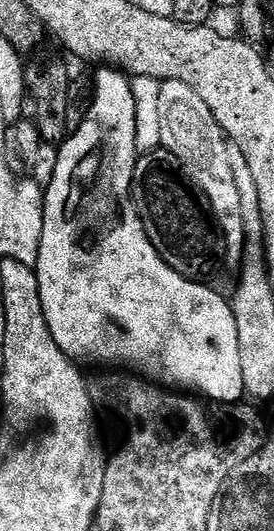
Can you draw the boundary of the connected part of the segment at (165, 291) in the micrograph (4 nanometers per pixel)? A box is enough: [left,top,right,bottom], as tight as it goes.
[35,66,245,403]

